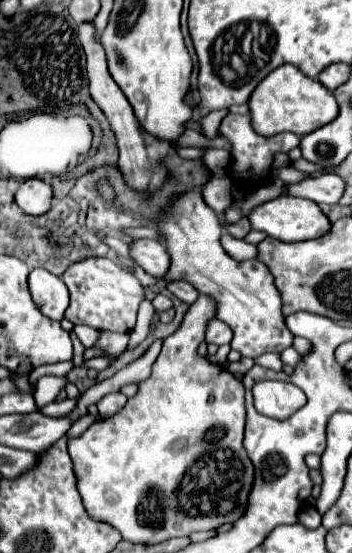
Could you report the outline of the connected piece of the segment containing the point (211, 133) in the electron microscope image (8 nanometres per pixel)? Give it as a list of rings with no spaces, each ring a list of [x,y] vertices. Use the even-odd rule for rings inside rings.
[[[218,110],[218,112],[210,112],[208,116],[202,116],[200,118],[200,130],[202,130],[202,136],[206,136],[208,140],[216,138],[218,136],[218,126],[220,126],[220,120],[228,114],[228,110]]]

